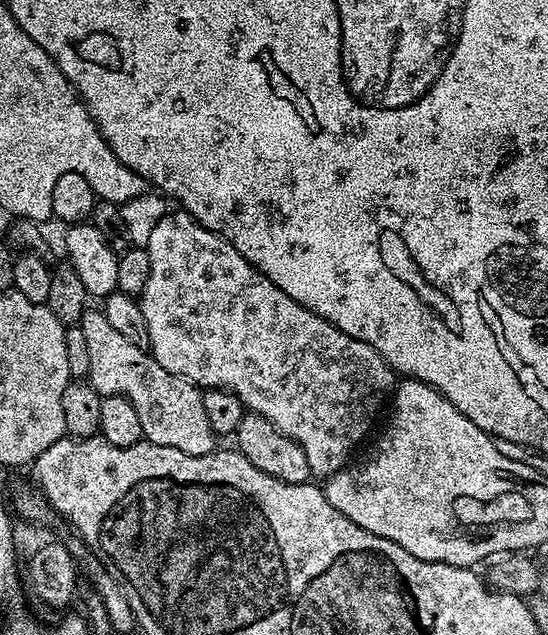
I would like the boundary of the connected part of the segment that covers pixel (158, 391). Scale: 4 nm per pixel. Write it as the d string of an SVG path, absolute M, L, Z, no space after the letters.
M89 310L84 313L78 325L86 338L90 353L90 370L86 377L92 389L101 397L124 396L134 406L142 422L144 440L158 446L174 446L182 454L205 456L217 451L218 437L213 432L206 410L202 406L204 392L186 378L170 374L152 357L151 351L126 342L104 316L103 311Z

